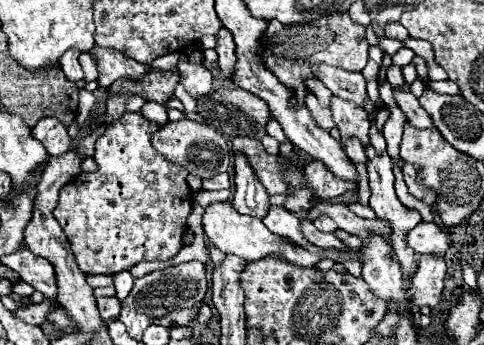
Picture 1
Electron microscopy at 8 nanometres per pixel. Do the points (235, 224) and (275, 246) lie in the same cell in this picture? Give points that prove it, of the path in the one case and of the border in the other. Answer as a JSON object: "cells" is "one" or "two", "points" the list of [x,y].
{"cells":"one","points":[[256,239]]}

